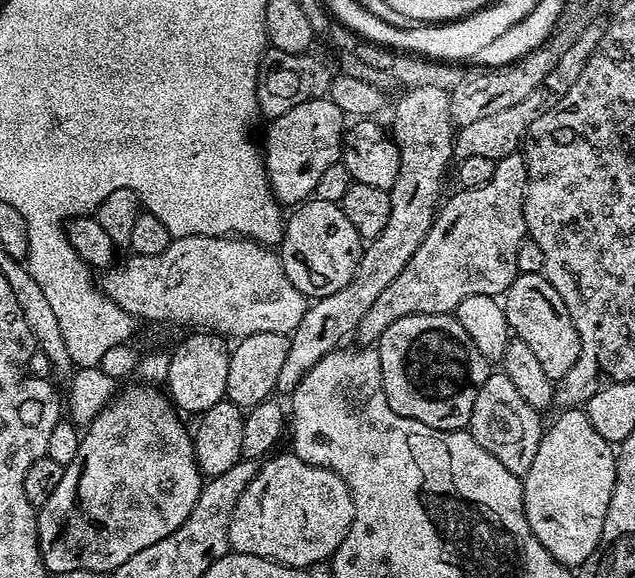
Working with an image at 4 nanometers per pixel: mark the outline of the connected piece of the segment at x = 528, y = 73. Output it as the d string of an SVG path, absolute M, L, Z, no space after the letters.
M562 26L555 31L548 43L530 51L524 58L518 59L512 64L498 68L472 66L474 68L464 73L449 89L450 119L454 121L455 125L462 127L476 122L477 119L488 118L489 115L496 114L498 111L508 110L510 106L519 103L521 99L528 98L529 94L532 94L532 90L538 89L548 73L555 68L561 52L568 46L572 46L576 36L575 29Z

